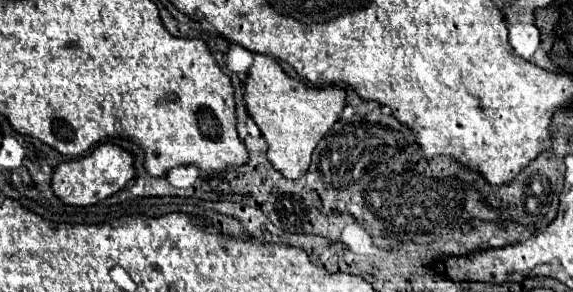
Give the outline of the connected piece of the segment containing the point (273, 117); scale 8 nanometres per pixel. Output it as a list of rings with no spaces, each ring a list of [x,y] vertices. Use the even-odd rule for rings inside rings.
[[[254,55],[254,63],[248,69],[244,81],[244,101],[248,115],[260,127],[264,139],[268,141],[270,163],[286,177],[300,179],[310,167],[310,155],[326,131],[336,123],[340,111],[344,109],[344,91],[336,85],[328,87],[308,87],[300,81],[290,79],[274,57]]]

